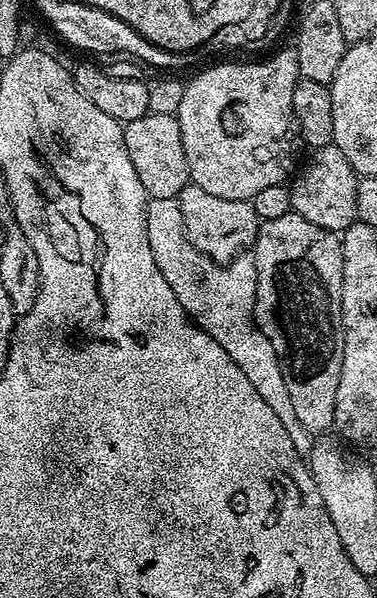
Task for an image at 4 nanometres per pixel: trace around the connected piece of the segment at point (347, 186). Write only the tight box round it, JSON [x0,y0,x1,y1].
[292,145,358,233]

